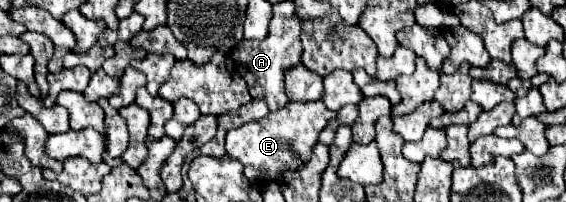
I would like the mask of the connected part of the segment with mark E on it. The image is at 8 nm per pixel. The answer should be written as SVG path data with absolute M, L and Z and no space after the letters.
M289 102L277 112L269 112L263 120L251 120L241 128L227 132L225 150L227 156L239 160L247 174L255 174L265 180L275 180L285 170L297 170L303 166L313 152L319 132L327 126L327 122L335 116L335 112L327 110L325 104L319 102Z

